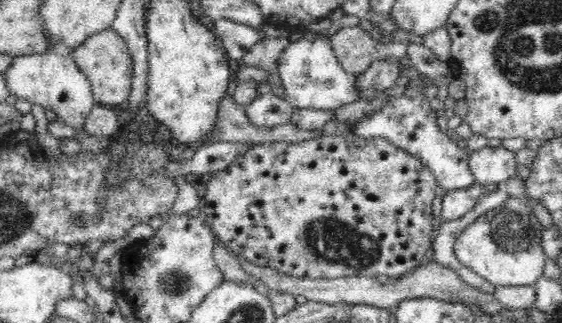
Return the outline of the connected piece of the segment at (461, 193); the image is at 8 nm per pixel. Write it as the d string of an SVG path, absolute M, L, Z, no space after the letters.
M473 185L466 189L447 191L442 198L442 219L445 221L455 220L471 212L479 196L485 190L496 188L495 185Z

